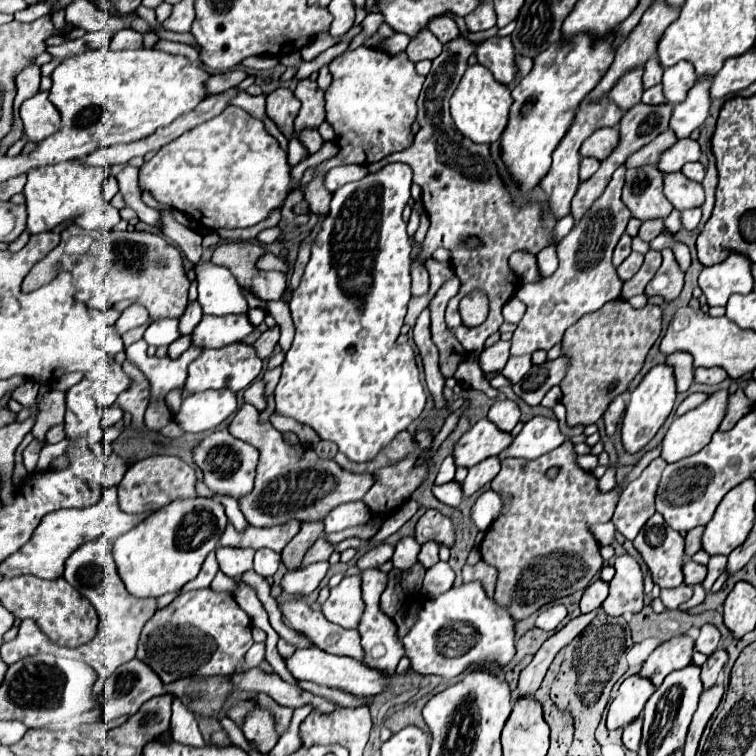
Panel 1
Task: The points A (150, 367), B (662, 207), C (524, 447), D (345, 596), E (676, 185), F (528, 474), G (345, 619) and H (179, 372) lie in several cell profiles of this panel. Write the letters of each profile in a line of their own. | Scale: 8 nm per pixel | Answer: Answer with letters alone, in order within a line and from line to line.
A H
B
C
D G
E
F

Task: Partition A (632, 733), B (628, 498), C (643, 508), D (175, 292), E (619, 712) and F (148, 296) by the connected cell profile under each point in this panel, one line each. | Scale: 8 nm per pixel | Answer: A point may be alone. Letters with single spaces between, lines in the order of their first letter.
A
B C
D F
E

